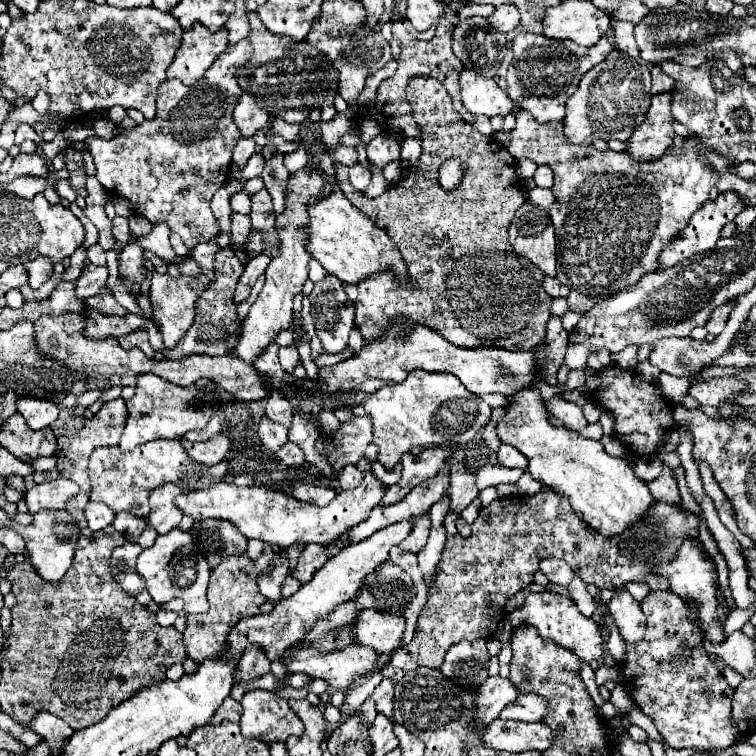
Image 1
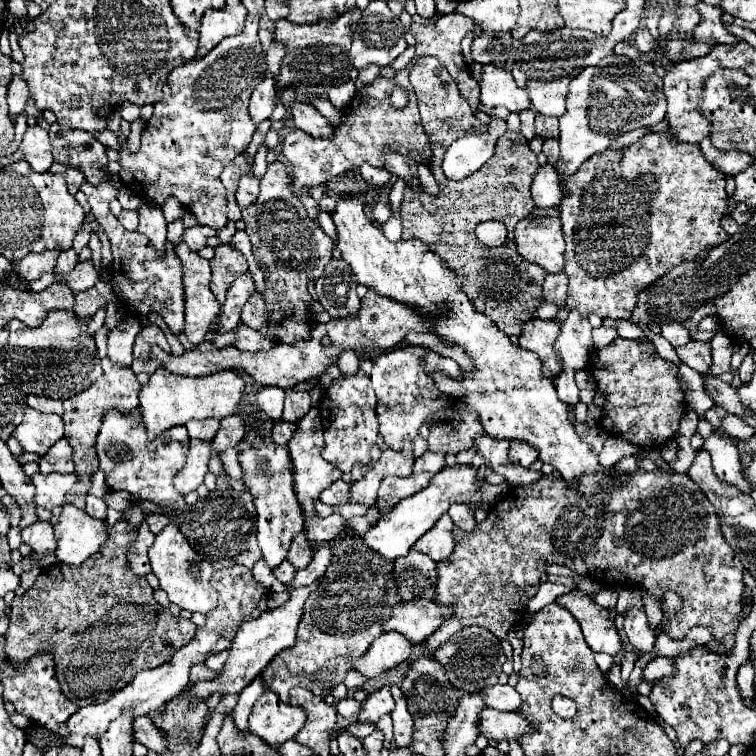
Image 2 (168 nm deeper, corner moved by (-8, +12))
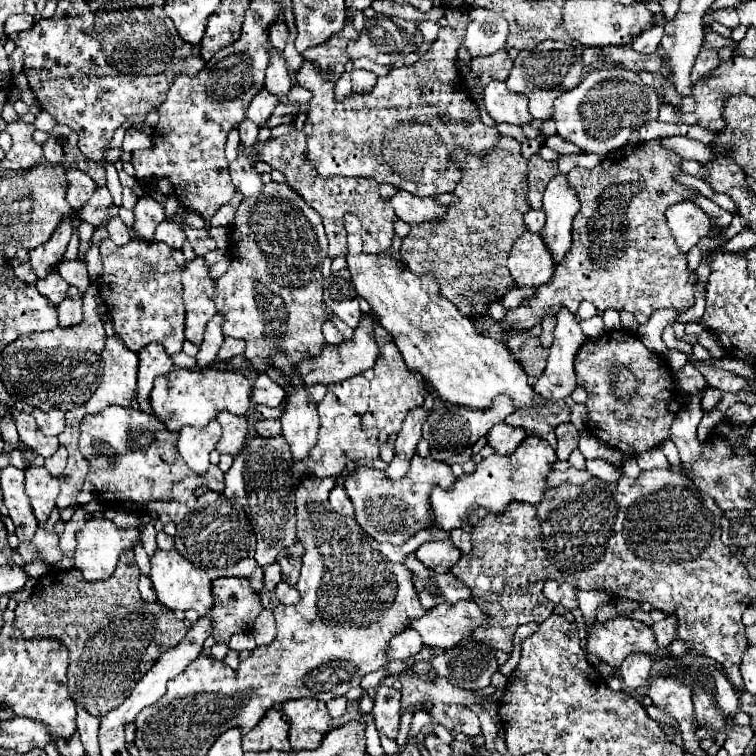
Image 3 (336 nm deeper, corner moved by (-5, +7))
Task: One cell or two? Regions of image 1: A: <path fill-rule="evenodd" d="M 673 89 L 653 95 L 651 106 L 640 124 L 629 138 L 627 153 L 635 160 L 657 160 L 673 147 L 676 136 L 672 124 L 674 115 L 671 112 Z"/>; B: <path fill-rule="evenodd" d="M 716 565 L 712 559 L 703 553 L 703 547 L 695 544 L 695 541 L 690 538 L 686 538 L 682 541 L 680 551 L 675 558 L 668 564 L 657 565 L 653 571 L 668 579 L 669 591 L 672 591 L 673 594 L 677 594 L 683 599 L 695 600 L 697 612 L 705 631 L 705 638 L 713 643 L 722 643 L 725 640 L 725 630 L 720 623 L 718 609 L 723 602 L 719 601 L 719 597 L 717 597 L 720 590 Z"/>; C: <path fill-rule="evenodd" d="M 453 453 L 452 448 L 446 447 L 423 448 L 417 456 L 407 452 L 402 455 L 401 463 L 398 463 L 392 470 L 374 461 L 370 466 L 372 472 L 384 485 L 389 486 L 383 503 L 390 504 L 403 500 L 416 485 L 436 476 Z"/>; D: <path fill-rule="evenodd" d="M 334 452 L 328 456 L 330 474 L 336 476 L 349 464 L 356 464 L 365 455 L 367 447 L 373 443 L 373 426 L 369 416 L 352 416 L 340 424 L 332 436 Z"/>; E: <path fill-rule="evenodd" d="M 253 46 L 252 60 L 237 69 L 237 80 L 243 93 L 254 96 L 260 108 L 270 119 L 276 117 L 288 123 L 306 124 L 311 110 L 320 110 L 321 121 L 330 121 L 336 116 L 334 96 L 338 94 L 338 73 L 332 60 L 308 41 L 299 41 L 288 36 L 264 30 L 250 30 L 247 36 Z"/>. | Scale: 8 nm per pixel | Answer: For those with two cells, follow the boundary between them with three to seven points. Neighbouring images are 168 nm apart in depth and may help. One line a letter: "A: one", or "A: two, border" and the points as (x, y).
A: one
B: one
C: two, border (401, 463), (400, 477), (389, 487)
D: one
E: one

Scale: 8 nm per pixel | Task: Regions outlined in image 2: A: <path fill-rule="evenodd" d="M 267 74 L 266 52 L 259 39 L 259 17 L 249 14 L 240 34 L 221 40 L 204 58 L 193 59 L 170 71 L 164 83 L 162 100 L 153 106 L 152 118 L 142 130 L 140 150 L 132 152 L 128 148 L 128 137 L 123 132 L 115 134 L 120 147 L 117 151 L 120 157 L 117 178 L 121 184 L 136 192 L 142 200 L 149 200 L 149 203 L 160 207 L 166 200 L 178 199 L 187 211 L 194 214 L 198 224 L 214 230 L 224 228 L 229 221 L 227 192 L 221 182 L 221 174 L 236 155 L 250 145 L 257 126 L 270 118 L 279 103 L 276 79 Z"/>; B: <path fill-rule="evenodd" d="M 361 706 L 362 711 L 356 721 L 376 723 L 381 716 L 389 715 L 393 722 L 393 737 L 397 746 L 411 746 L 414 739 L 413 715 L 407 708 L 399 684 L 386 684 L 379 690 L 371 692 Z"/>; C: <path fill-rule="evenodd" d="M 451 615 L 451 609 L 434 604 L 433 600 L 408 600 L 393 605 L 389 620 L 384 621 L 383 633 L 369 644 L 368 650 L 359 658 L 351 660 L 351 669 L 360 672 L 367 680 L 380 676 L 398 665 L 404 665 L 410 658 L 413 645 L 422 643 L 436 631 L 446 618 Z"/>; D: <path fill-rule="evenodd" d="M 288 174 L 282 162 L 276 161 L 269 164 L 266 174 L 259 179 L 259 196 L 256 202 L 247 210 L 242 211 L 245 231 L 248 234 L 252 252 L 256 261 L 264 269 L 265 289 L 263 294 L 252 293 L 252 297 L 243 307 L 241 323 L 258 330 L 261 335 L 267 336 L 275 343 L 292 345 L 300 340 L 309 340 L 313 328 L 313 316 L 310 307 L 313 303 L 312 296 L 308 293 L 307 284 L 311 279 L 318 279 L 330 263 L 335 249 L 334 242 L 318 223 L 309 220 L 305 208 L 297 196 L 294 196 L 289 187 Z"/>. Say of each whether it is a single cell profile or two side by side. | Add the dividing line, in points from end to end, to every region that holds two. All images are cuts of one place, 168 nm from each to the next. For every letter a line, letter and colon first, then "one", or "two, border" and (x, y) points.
A: two, border (267, 75), (255, 86), (249, 96), (248, 113), (251, 121), (256, 126)
B: two, border (390, 685), (390, 693), (394, 700), (394, 706), (390, 714)
C: two, border (383, 632), (395, 630), (408, 639), (412, 645)
D: one

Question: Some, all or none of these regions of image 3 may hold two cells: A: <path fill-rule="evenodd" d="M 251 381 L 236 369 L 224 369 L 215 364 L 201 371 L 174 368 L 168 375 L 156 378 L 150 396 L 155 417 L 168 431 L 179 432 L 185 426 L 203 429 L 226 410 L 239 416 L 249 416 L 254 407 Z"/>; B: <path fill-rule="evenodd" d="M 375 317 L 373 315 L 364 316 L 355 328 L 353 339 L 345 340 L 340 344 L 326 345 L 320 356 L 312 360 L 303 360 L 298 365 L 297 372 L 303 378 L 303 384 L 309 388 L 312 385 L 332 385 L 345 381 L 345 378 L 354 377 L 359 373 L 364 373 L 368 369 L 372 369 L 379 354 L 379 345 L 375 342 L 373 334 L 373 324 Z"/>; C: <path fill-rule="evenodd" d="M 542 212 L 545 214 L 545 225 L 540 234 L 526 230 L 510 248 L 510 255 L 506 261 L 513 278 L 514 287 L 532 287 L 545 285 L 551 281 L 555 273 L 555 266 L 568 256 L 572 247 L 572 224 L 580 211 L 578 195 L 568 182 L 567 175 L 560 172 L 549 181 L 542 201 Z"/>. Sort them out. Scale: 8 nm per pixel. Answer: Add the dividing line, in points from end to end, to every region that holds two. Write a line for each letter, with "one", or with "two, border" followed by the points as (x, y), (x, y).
A: one
B: one
C: two, border (540, 233), (547, 250), (554, 266)

